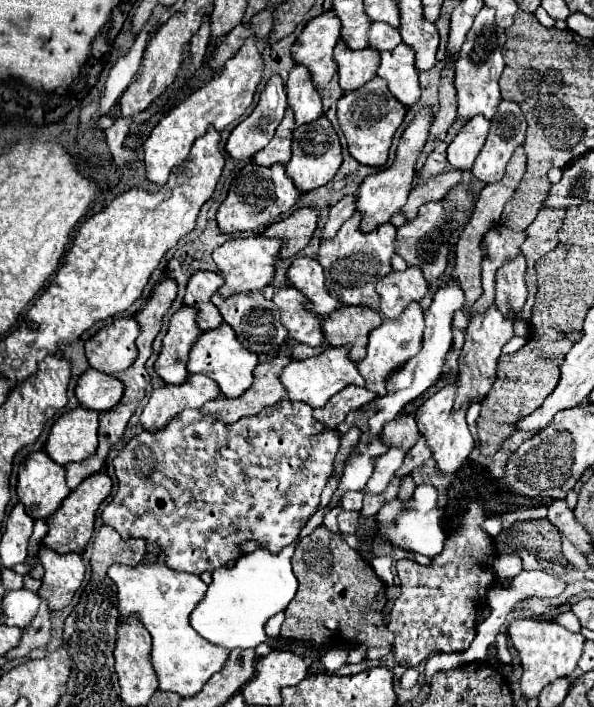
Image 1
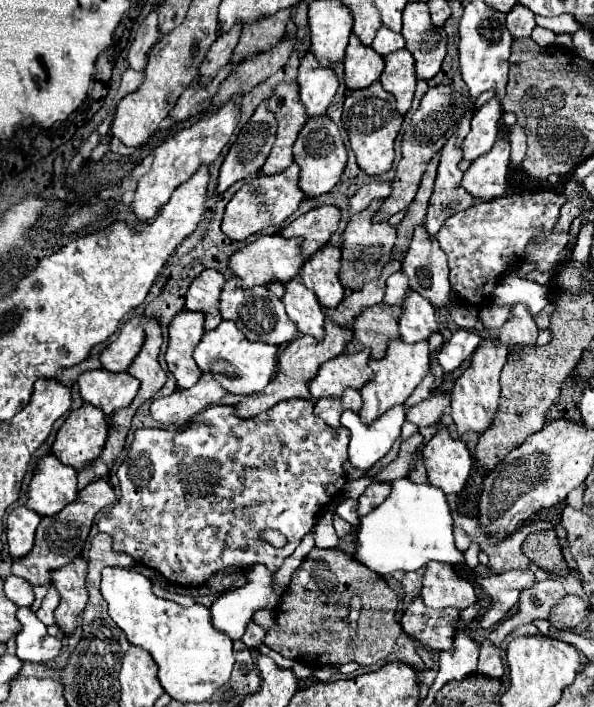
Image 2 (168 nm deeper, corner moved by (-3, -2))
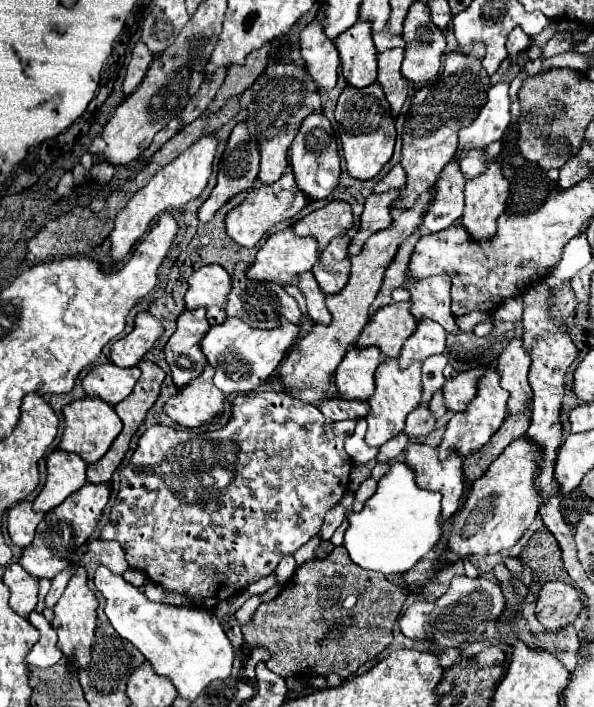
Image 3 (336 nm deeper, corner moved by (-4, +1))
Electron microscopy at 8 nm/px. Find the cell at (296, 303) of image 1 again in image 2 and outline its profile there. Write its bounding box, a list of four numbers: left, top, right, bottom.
[281,277,323,339]

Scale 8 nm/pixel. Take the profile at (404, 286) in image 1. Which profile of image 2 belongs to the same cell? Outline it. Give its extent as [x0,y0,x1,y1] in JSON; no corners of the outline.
[399,289,437,343]

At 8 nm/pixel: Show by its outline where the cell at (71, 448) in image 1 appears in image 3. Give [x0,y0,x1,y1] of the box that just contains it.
[60,396,122,464]

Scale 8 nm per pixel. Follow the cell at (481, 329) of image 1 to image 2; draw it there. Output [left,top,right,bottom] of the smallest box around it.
[451,339,507,437]

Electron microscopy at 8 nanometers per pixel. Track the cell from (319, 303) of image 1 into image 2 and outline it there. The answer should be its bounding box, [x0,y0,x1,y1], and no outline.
[301,245,345,309]

